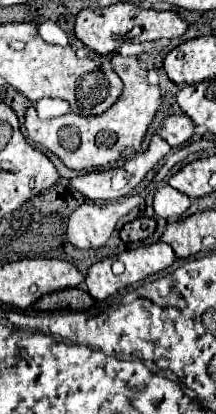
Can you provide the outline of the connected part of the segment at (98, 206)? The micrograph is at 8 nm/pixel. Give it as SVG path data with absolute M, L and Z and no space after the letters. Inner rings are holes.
M145 191L133 197L125 197L113 203L83 203L69 217L67 239L79 249L101 247L115 231L117 221L127 215L133 207L141 205Z

